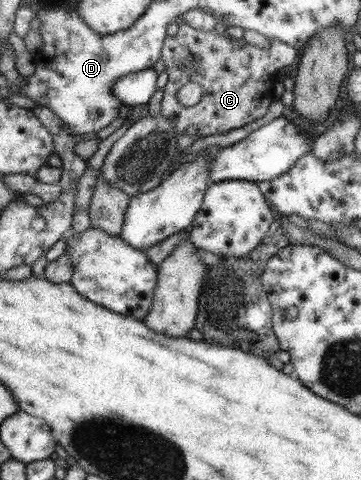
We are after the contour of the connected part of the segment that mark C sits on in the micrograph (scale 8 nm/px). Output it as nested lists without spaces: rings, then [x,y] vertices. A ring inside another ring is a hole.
[[[183,22],[177,28],[175,36],[164,39],[160,52],[160,59],[163,60],[168,79],[162,89],[163,98],[159,102],[159,106],[160,113],[171,121],[175,129],[178,150],[186,149],[198,138],[210,134],[225,134],[233,128],[241,128],[241,126],[265,116],[267,106],[273,102],[269,98],[273,92],[277,70],[295,60],[295,49],[278,40],[269,40],[266,48],[257,48],[243,39],[233,39],[227,34],[219,35],[215,30],[209,32],[193,30]],[[188,81],[199,84],[203,93],[201,100],[194,106],[181,106],[176,102],[176,93]]]

